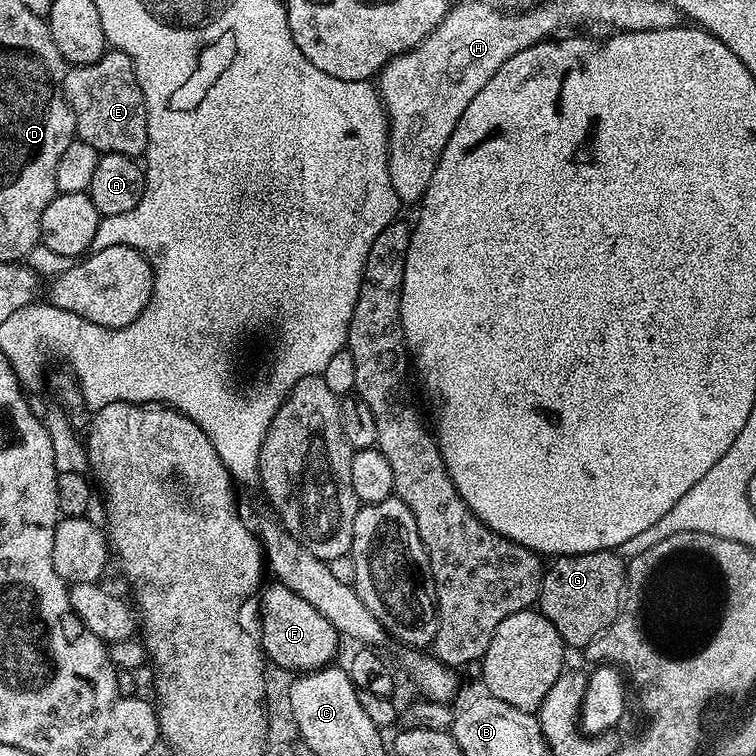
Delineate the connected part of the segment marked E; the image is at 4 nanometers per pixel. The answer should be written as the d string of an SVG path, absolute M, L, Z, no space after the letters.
M105 51L92 64L69 67L64 74L64 97L74 114L76 135L101 154L117 152L140 158L148 147L148 111L138 86L134 62L125 52Z

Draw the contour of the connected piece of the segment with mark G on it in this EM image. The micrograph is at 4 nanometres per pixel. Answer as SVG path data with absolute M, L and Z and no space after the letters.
M615 551L587 552L577 556L558 556L551 561L552 565L544 568L544 576L540 580L540 598L538 610L558 630L569 649L584 650L587 644L600 634L615 620L620 603L624 596L626 564Z

